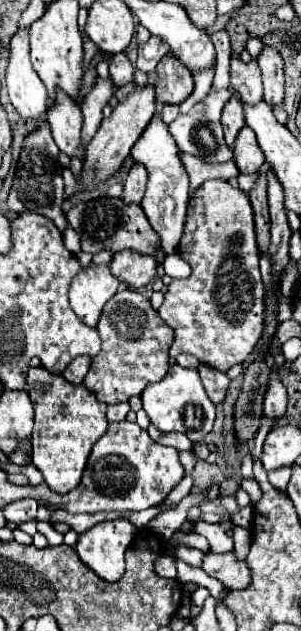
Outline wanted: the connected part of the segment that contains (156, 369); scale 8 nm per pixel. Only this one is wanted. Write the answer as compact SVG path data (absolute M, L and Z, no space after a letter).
M122 287L104 307L102 311L102 317L98 321L98 333L100 333L100 339L102 339L102 349L100 353L92 359L92 365L90 365L90 371L84 379L84 387L90 389L98 401L104 401L108 405L112 403L122 403L122 401L128 401L130 397L134 395L140 395L140 391L144 391L146 383L150 381L158 381L166 375L168 371L168 349L172 345L172 339L174 339L174 331L170 325L166 325L160 315L156 313L156 309L150 305L150 299L144 297L142 293L138 291L132 291L128 287Z

